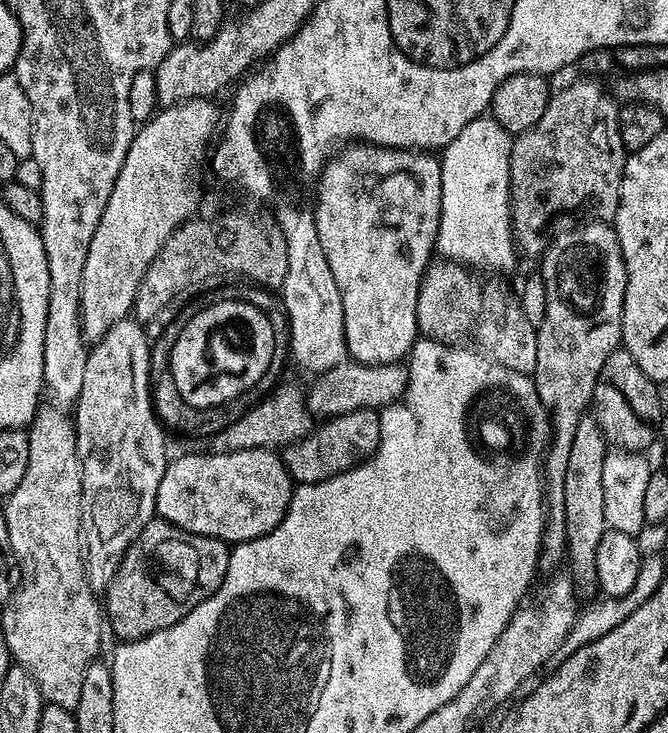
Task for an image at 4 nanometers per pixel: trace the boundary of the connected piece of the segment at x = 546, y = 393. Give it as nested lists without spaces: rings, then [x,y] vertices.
[[[611,223],[580,224],[569,232],[555,233],[542,259],[539,261],[538,275],[546,282],[546,314],[539,321],[536,329],[538,338],[538,362],[534,379],[538,390],[538,398],[552,419],[552,441],[548,451],[542,457],[544,469],[544,533],[540,547],[541,573],[556,574],[561,571],[560,563],[565,563],[568,555],[566,542],[566,462],[570,462],[570,449],[574,443],[574,433],[578,430],[578,422],[589,411],[594,394],[594,386],[598,382],[598,374],[602,374],[602,366],[606,366],[606,358],[621,347],[622,314],[626,298],[626,262],[622,258],[620,243],[616,240],[616,230]]]

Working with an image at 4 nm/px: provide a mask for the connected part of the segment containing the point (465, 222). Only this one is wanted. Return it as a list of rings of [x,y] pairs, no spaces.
[[[491,115],[479,116],[470,122],[454,142],[443,149],[439,157],[442,170],[442,210],[436,235],[435,251],[449,261],[472,270],[485,268],[488,272],[508,272],[516,264],[518,249],[512,239],[512,191],[510,190],[510,154],[513,137],[493,120]]]

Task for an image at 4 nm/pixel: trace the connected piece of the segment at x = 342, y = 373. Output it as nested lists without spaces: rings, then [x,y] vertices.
[[[345,362],[319,373],[313,380],[316,381],[306,388],[306,403],[320,418],[341,416],[359,408],[383,410],[389,404],[399,401],[408,392],[408,370],[400,362],[395,364]]]

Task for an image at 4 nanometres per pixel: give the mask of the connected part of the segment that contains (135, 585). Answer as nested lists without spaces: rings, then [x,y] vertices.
[[[154,518],[134,538],[134,542],[126,550],[114,578],[102,596],[102,608],[106,613],[106,624],[112,627],[117,641],[141,640],[158,630],[166,630],[174,626],[174,622],[182,622],[194,606],[198,606],[206,598],[210,598],[222,586],[226,578],[226,566],[230,562],[230,548],[225,541],[213,536],[199,536],[193,532],[183,532],[175,528],[167,520]]]

